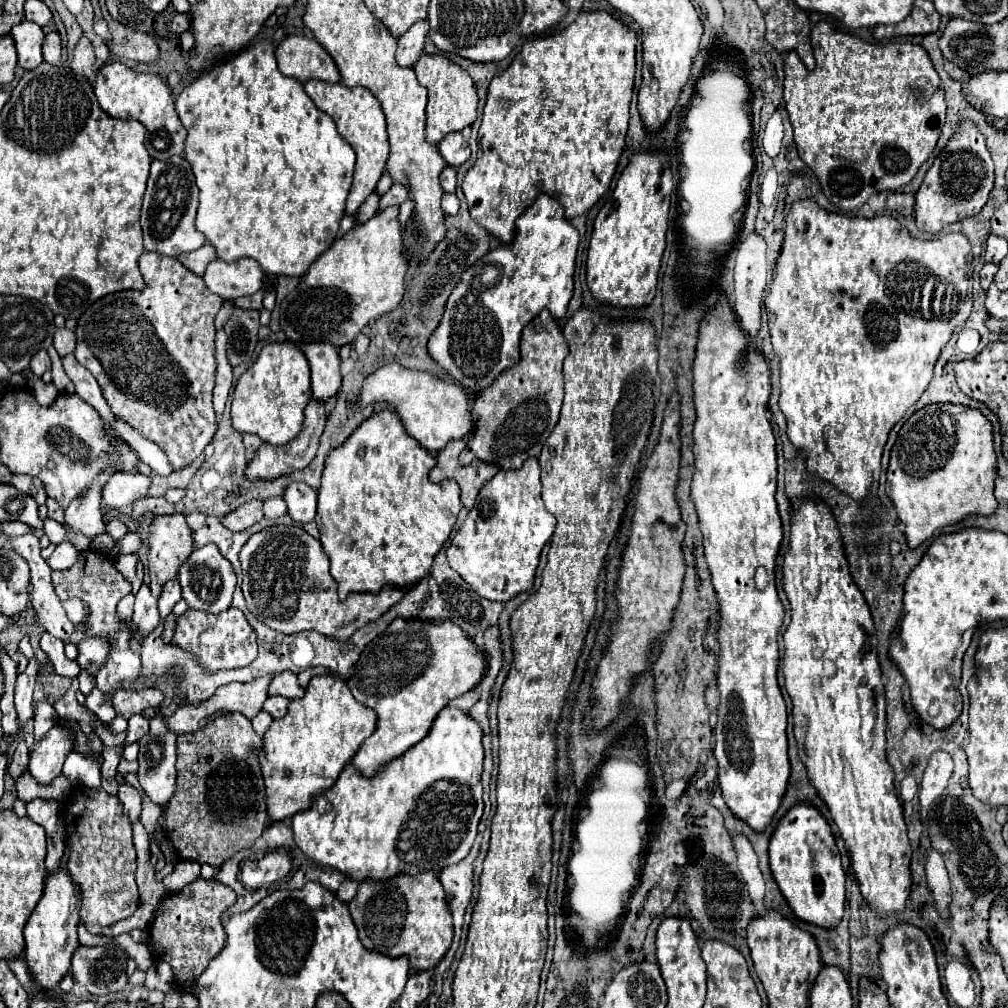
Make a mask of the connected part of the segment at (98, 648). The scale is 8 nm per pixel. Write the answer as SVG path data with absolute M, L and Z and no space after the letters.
M86 637L78 645L78 659L76 663L82 669L88 669L92 675L96 675L96 667L106 659L108 655L108 639L96 639L96 637Z

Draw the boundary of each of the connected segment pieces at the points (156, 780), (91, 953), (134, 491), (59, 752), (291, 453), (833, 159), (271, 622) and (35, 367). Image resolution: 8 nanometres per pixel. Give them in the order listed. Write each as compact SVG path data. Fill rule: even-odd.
M154 717L150 721L150 731L138 741L140 743L140 769L138 769L138 781L140 787L148 793L148 797L156 805L166 805L174 787L176 787L176 737L178 733L170 731L164 717Z
M112 943L78 945L72 955L70 973L74 981L84 985L92 995L122 991L128 983L124 949Z
M118 471L112 475L112 479L108 481L108 485L102 491L102 505L106 509L122 509L122 507L126 509L134 501L146 497L150 483L152 483L152 479L142 475L140 471L136 471L136 473Z
M56 721L54 727L32 745L30 749L30 775L46 785L62 773L66 755L74 751L70 733L62 721Z
M310 401L304 409L304 423L302 423L302 429L300 433L284 443L284 445L270 445L270 443L262 443L262 447L256 451L254 459L248 463L246 471L244 471L244 477L250 479L250 481L256 481L256 479L262 479L262 481L268 481L268 479L276 479L276 477L282 477L282 475L288 475L288 473L294 473L294 471L300 471L304 469L316 455L316 449L318 449L318 441L320 441L320 435L324 431L324 425L326 425L326 411L324 411L324 403L318 403L318 401Z
M820 21L812 27L812 35L810 35L810 43L814 49L814 57L816 57L816 67L812 71L806 69L806 65L802 63L802 59L798 57L796 51L790 51L786 55L786 63L784 63L784 71L786 71L786 79L784 79L784 101L786 101L786 111L790 115L790 123L794 127L794 141L798 147L798 155L802 157L802 161L816 173L824 195L838 205L844 211L850 209L858 209L860 205L864 205L868 201L868 195L878 193L878 191L888 191L888 189L898 189L906 183L912 181L912 177L916 175L916 171L920 169L920 165L930 157L930 153L936 147L938 135L944 127L944 119L946 119L946 101L944 101L944 87L942 81L928 57L928 53L924 51L924 47L914 45L914 43L868 43L862 41L860 37L854 37L850 33L840 31L838 27L834 27L828 21Z
M272 525L272 527L262 529L260 533L252 535L240 551L240 563L242 563L242 571L244 571L242 591L244 591L244 599L246 599L250 613L258 621L262 621L268 627L282 631L286 635L312 629L330 639L346 641L346 639L350 639L350 635L356 629L364 627L370 621L376 621L380 615L384 615L384 611L388 611L394 603L398 603L408 593L408 589L386 585L386 587L382 587L380 593L352 593L352 595L348 595L346 601L340 601L338 585L332 579L330 569L328 569L328 557L324 555L320 541L314 539L312 535L308 535L302 529L302 525L290 525L290 527L288 525Z
M38 351L34 357L32 357L32 363L30 363L30 369L36 377L42 377L44 371L50 369L50 357L46 351Z

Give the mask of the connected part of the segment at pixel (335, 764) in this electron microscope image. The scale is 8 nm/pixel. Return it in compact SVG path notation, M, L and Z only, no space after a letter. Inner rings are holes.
M314 677L306 687L306 695L290 701L288 713L282 719L274 719L262 737L264 747L258 761L266 785L268 817L282 821L310 807L310 799L336 783L340 771L374 729L376 711L358 703L340 677ZM320 739L326 739L326 744L318 745L322 743Z

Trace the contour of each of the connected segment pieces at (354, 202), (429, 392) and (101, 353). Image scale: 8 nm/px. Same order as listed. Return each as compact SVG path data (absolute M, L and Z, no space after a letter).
M306 81L304 89L308 97L314 101L314 105L330 115L338 127L338 133L352 145L356 153L356 167L354 167L354 179L352 187L346 199L346 215L354 215L356 209L362 205L362 201L376 189L378 179L384 173L386 159L388 159L388 135L386 135L386 119L382 113L380 103L366 87L346 87L342 83L326 83L326 81Z
M388 363L376 369L366 381L362 389L362 407L374 401L386 401L396 407L406 431L420 441L420 445L428 451L440 451L446 447L450 439L464 439L472 431L472 413L468 409L470 397L464 387L444 381L430 371L414 371L406 369L398 363Z
M142 253L138 259L146 287L142 291L116 291L94 301L78 319L76 361L98 381L112 413L158 443L170 457L174 469L188 467L212 441L216 433L216 413L212 409L212 389L216 375L214 317L224 299L212 293L204 279L188 271L178 259L156 253Z

